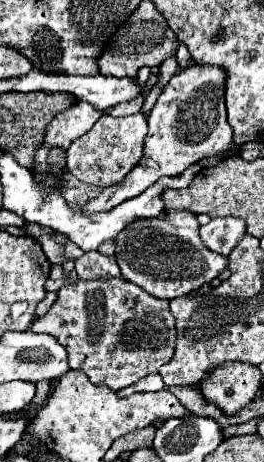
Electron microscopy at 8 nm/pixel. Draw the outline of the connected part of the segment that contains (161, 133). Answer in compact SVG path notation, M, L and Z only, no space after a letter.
M194 64L186 70L176 72L160 94L152 114L148 116L148 134L142 160L138 160L134 172L130 172L130 176L126 176L122 184L114 184L114 188L102 190L82 208L82 212L112 210L114 206L142 194L158 178L178 176L202 158L226 152L232 146L232 128L226 120L224 80L226 72L216 66Z

